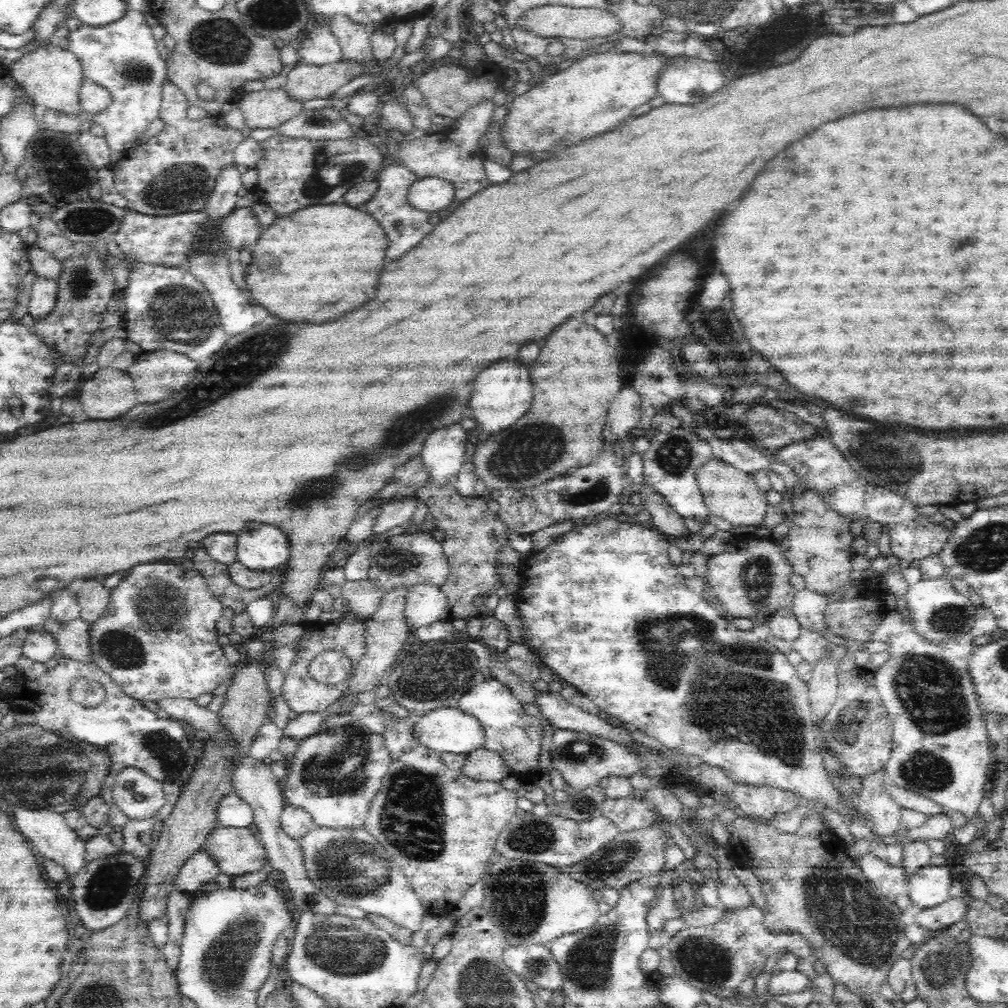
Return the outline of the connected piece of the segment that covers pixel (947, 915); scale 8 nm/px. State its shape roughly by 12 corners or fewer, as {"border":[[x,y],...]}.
{"border":[[950,897],[914,920],[935,932],[966,920],[968,899]]}

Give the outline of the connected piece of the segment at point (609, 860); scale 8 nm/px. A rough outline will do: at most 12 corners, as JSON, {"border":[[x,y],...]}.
{"border":[[665,826],[622,832],[566,868],[619,894],[663,872]]}

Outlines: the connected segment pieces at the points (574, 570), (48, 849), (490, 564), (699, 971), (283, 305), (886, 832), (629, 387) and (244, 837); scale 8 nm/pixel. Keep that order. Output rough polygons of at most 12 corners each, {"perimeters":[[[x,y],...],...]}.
{"perimeters":[[[649,526],[521,560],[524,644],[618,724],[848,815],[807,685]],[[12,808],[16,828],[72,881],[84,841],[64,814]],[[454,482],[414,490],[443,530],[449,620],[468,621],[499,584],[508,530]],[[755,905],[664,939],[676,976],[734,997],[779,952],[811,958],[770,932]],[[311,205],[260,236],[252,298],[328,322],[376,296],[388,240],[362,207]],[[883,770],[863,779],[857,804],[879,840],[899,836],[900,805],[884,790]],[[624,382],[610,404],[603,444],[623,442],[636,427],[641,400]],[[214,827],[201,850],[220,874],[260,871],[267,856],[247,827]]]}

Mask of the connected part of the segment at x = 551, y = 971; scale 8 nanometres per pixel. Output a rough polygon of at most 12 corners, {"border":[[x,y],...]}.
{"border":[[508,945],[504,963],[521,979],[562,988],[551,947]]}

